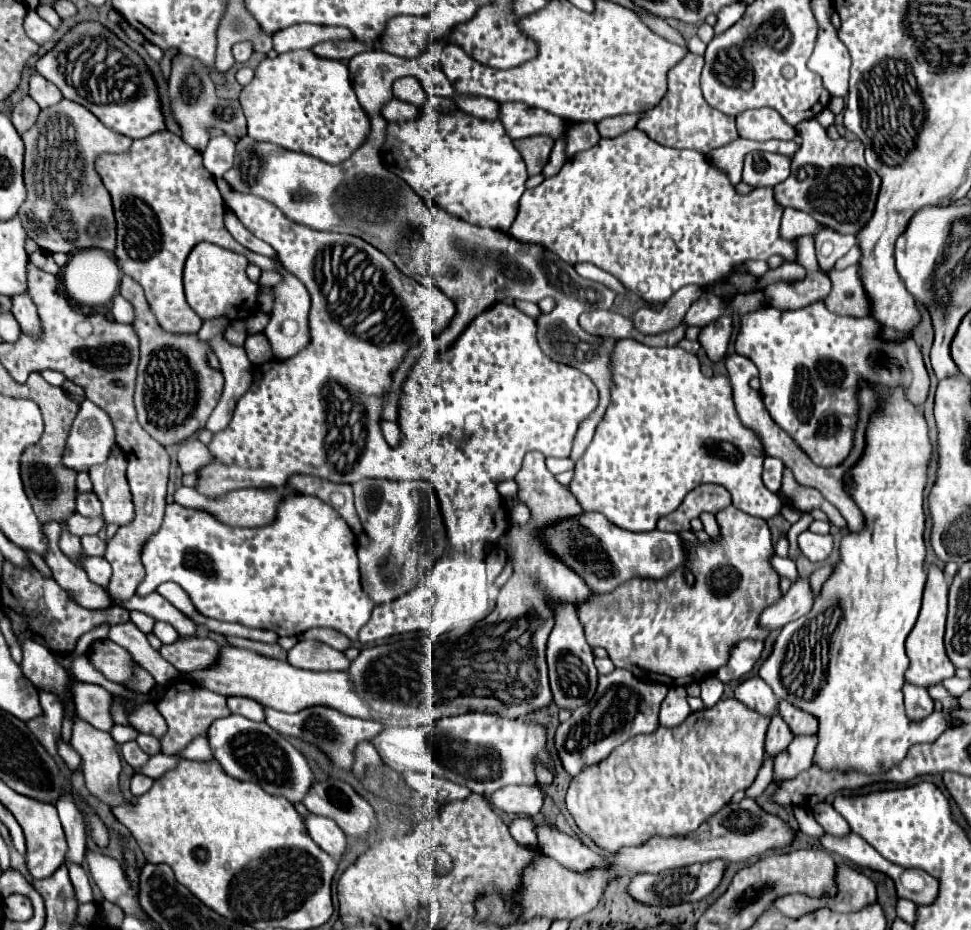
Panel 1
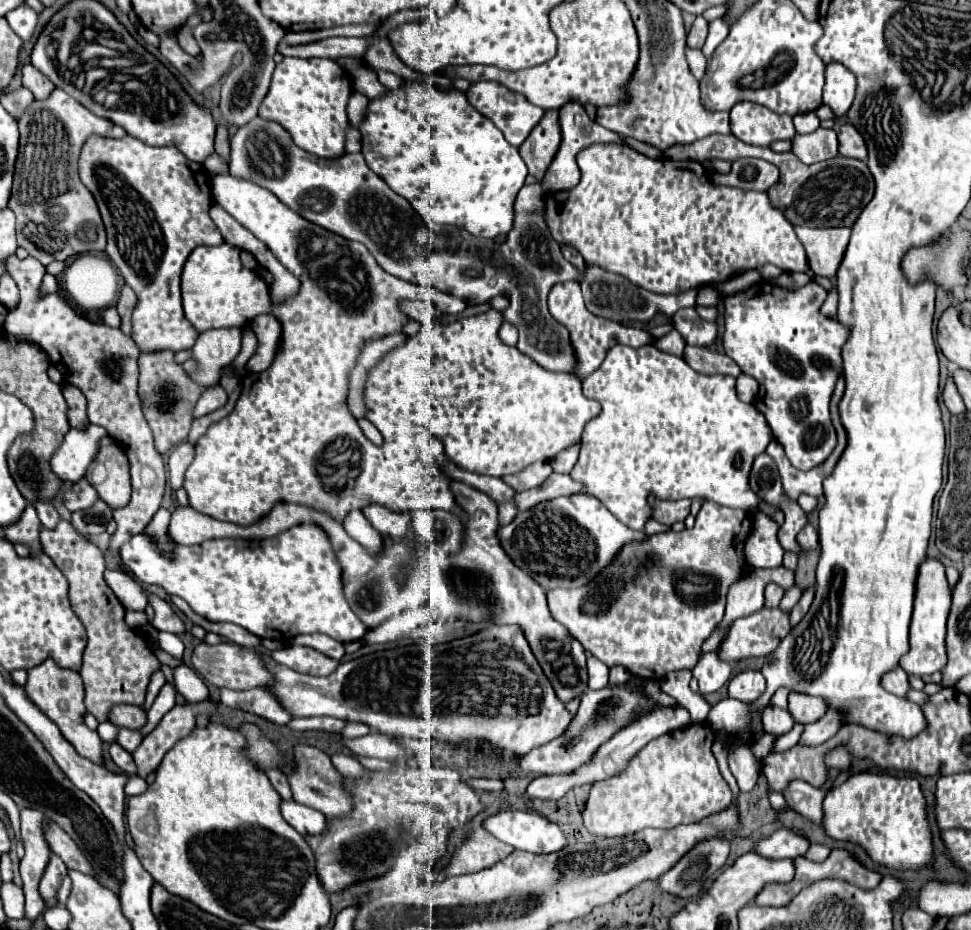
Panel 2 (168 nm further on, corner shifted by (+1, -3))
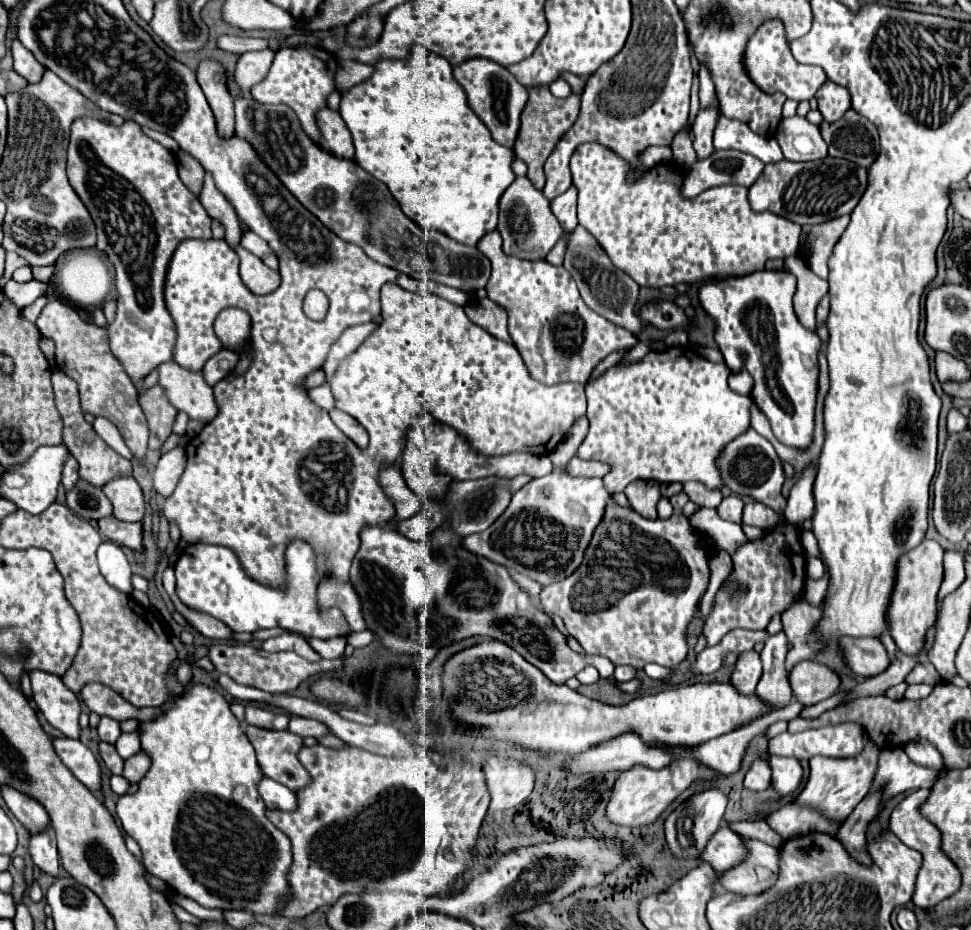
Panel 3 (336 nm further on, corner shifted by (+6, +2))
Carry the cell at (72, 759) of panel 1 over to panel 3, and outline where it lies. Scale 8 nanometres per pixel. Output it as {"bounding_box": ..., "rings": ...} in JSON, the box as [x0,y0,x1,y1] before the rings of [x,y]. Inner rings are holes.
{"bounding_box":[53,739,101,797],"rings":[[[53,739],[55,753],[63,761],[63,765],[97,797],[101,797],[101,767],[95,755],[75,739]]]}

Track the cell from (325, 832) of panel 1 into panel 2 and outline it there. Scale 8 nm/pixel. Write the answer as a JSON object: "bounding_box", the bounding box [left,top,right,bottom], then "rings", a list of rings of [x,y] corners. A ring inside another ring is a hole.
{"bounding_box":[280,800,326,834],"rings":[[[294,800],[280,802],[282,818],[300,834],[320,834],[326,828],[326,816],[314,808],[306,808]]]}

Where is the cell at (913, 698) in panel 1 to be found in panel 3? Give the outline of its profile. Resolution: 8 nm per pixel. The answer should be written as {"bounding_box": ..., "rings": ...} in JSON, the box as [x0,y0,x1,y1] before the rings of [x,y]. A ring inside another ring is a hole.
{"bounding_box":[841,637,891,677],"rings":[[[843,637],[841,647],[849,669],[861,677],[875,677],[891,665],[887,651],[879,639]]]}

